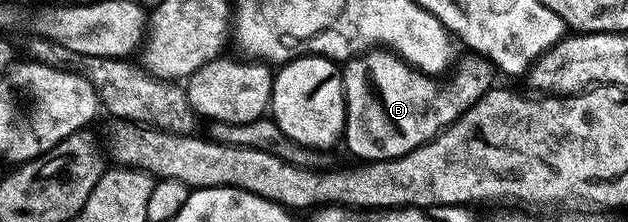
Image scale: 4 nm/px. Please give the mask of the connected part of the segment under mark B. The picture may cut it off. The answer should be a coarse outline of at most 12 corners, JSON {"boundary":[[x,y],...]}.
{"boundary":[[392,50],[343,65],[360,162],[433,140],[493,87],[468,54],[444,92]]}

